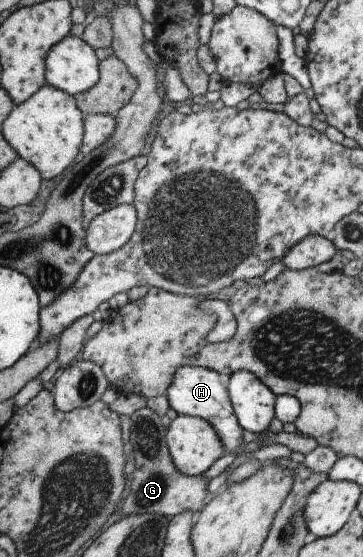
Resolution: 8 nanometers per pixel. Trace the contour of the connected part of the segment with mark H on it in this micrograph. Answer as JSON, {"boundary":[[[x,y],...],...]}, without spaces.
{"boundary":[[[182,365],[176,368],[168,388],[165,390],[168,406],[177,415],[190,415],[203,418],[215,428],[225,454],[233,452],[241,443],[241,427],[237,423],[230,399],[225,387],[225,379],[212,369],[196,365]]]}

